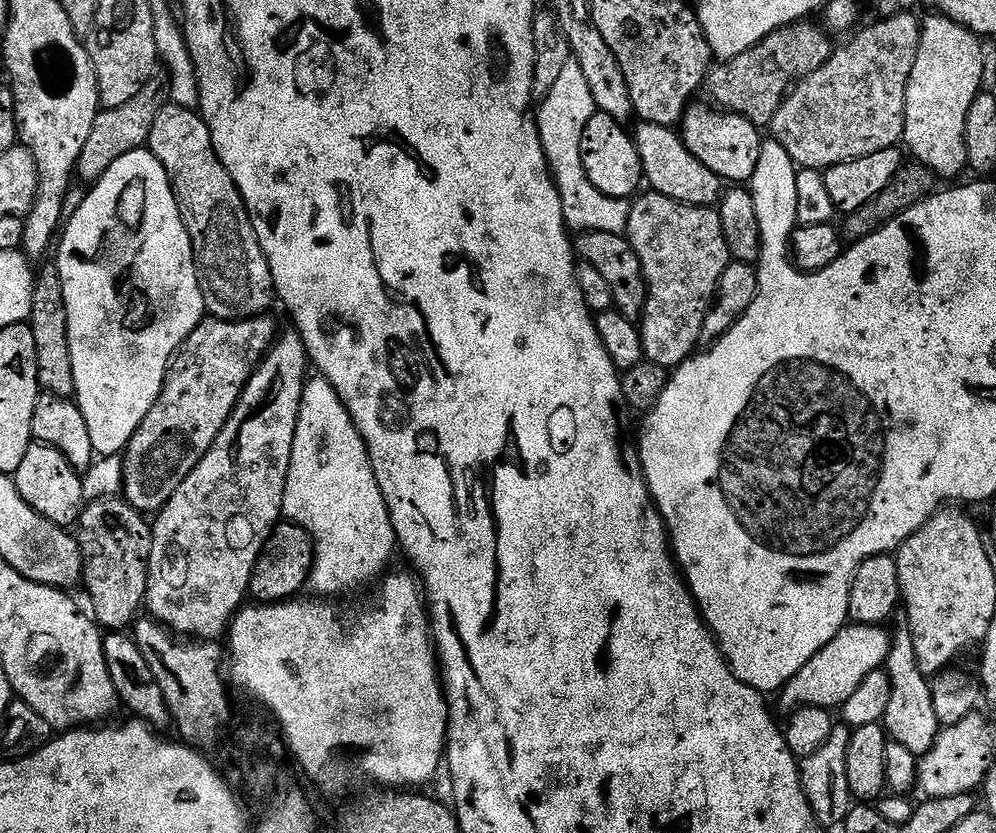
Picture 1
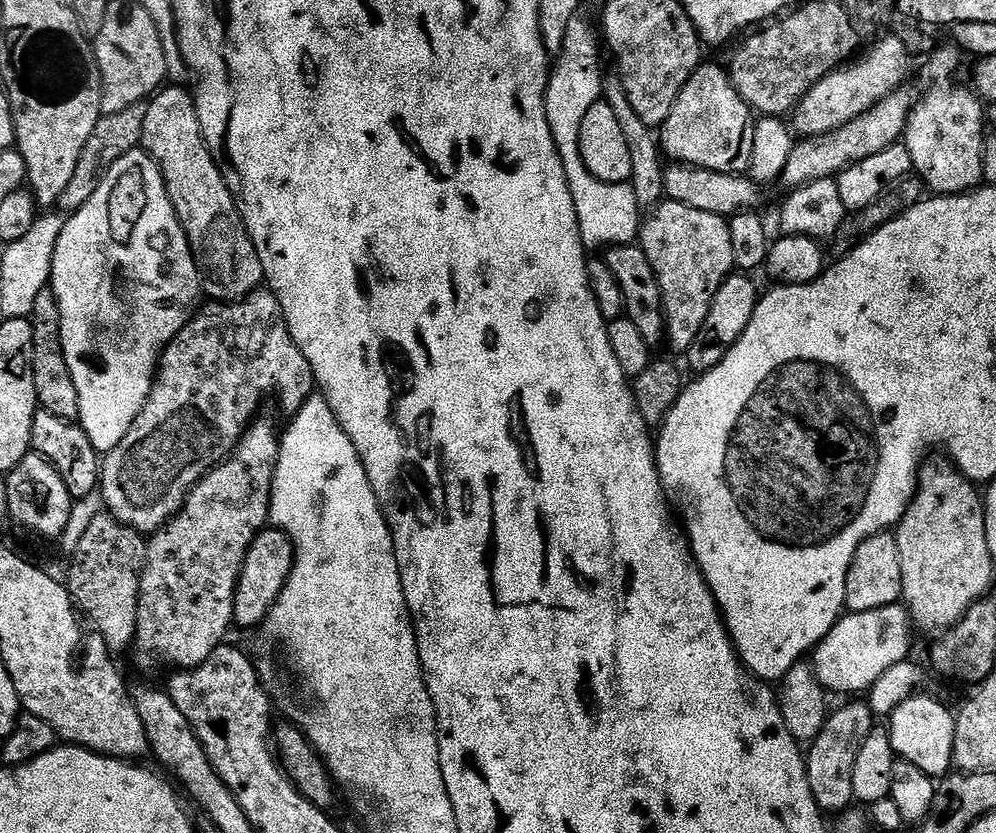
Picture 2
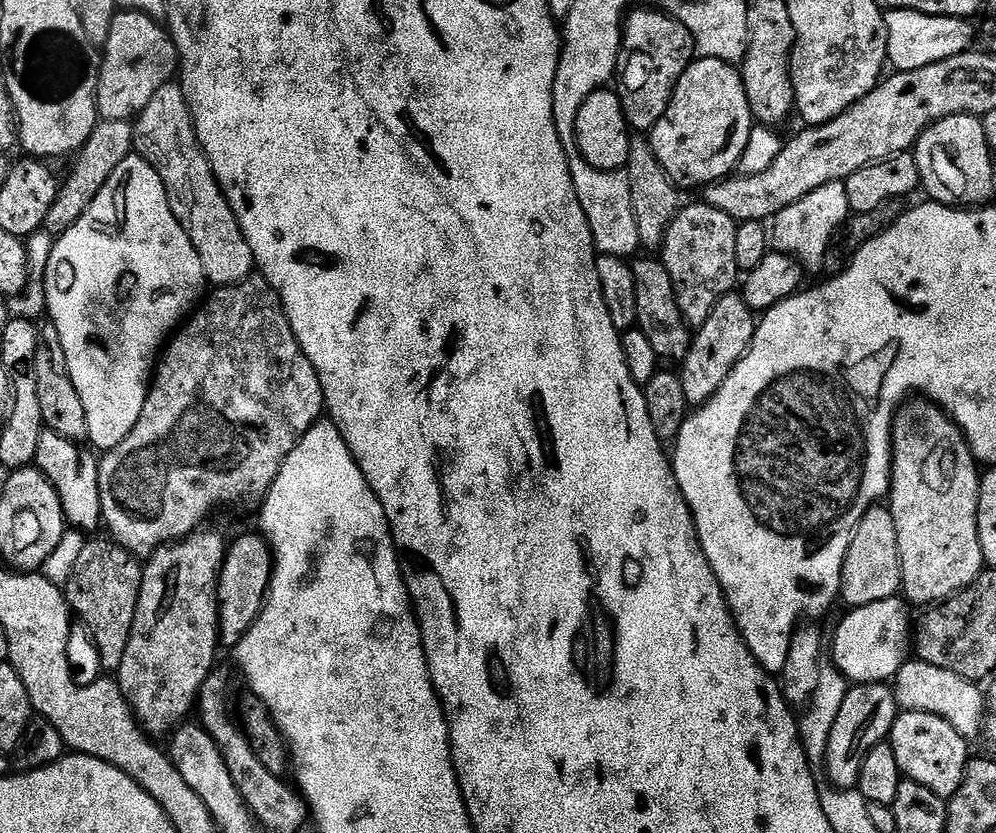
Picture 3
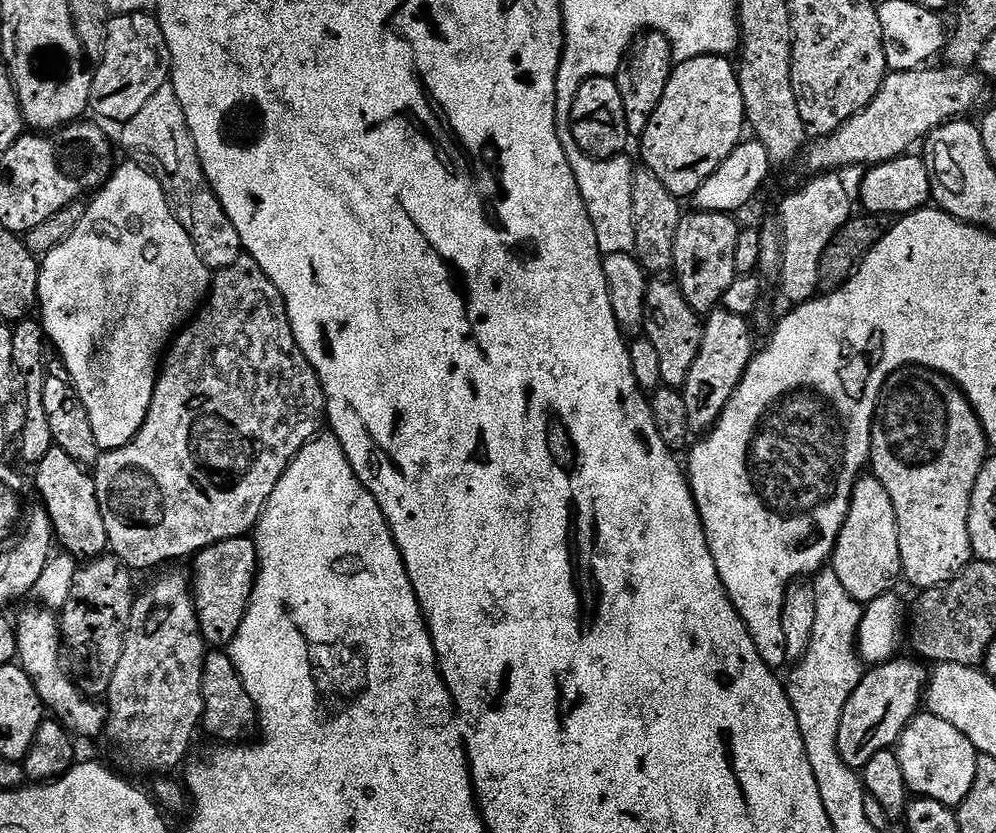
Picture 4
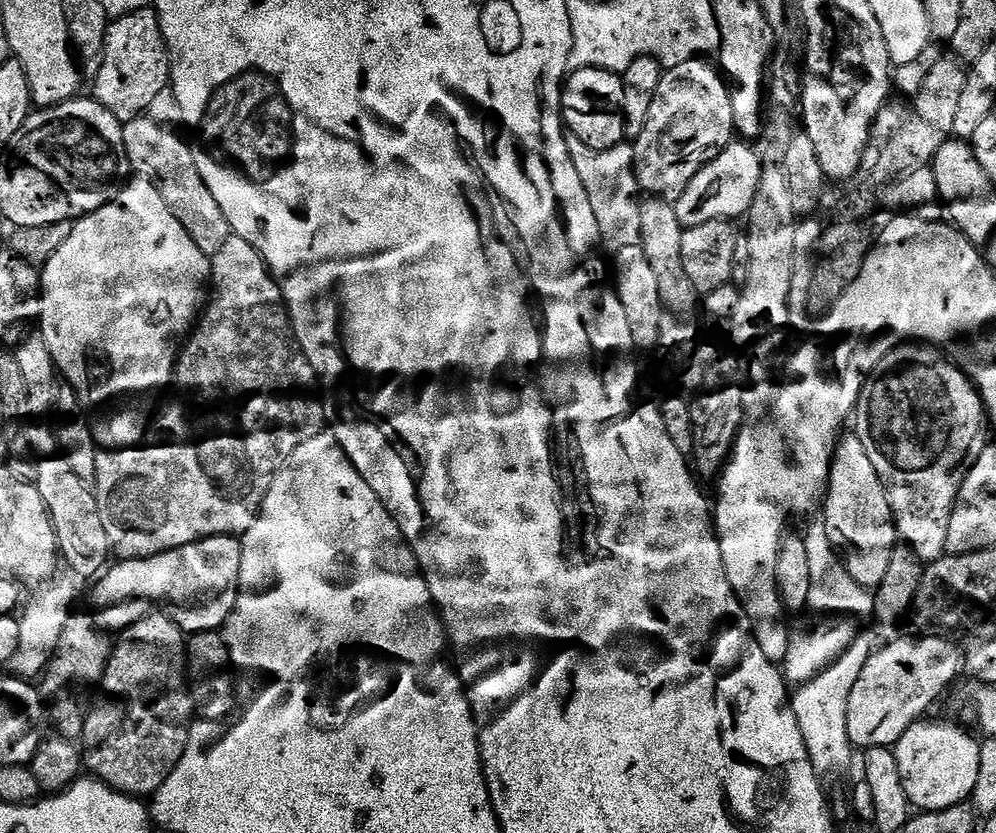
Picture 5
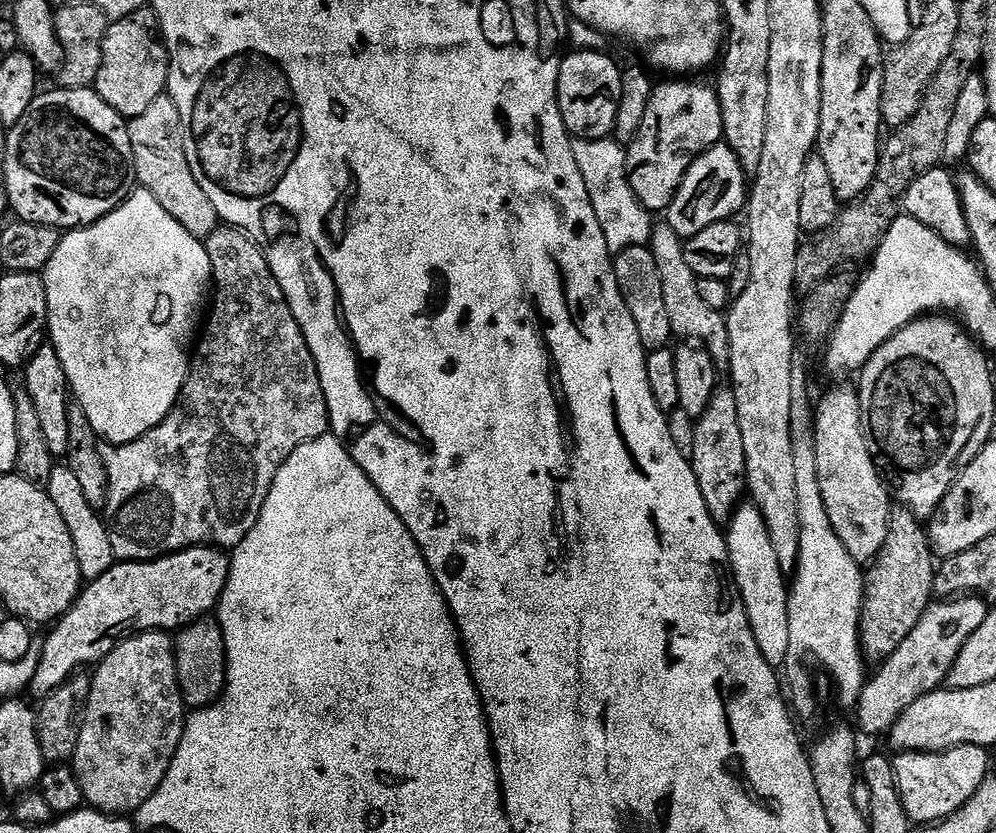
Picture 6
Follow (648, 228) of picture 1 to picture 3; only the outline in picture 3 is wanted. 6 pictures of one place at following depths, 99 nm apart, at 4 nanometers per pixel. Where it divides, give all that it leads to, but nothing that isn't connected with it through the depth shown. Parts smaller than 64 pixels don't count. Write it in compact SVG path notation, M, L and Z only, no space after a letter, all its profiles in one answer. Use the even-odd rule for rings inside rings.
M685 203L666 230L662 259L666 274L670 274L670 282L674 284L678 310L684 315L689 329L701 328L706 318L710 318L710 310L714 310L718 298L729 295L735 284L737 287L741 275L734 247L737 223L730 214L722 214L722 210L714 210L709 204Z

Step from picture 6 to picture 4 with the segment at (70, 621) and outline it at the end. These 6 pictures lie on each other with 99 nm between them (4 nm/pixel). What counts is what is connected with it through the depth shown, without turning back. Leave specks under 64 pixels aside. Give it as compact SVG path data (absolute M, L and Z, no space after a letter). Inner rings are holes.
M251 535L239 536L212 544L196 553L196 580L194 576L194 599L196 601L196 617L200 623L200 632L204 635L205 645L216 650L224 650L231 645L238 630L242 626L242 618L248 609L252 597L252 588L256 585L256 542Z

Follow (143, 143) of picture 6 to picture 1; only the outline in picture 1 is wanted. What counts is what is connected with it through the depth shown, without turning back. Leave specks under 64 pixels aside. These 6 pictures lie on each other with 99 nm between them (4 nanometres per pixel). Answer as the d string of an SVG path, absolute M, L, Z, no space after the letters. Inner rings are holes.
M171 102L165 103L158 118L154 118L154 128L150 130L146 148L154 154L154 158L158 158L158 162L162 162L168 181L172 183L182 222L190 234L190 246L194 250L196 273L207 315L217 320L248 320L252 316L265 315L272 300L274 304L270 266L258 242L258 234L254 234L254 226L250 222L242 194L236 189L234 178L230 178L226 166L222 166L214 150L208 123L199 111Z

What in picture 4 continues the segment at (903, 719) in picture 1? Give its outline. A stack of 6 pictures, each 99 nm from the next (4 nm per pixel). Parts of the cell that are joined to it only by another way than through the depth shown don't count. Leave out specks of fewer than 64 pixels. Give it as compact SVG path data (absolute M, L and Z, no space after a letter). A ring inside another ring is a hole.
M931 714L916 715L906 726L894 751L902 766L902 778L906 778L909 793L934 798L934 802L942 802L951 809L962 803L966 794L970 794L978 753L970 738L966 738L962 730L954 730L950 722L942 722L942 718Z

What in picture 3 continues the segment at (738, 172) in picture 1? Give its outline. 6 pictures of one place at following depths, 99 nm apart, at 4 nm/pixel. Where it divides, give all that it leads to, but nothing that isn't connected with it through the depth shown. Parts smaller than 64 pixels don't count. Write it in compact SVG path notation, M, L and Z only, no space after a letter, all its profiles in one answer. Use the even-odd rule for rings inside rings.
M702 56L693 59L682 78L678 78L670 106L666 106L666 114L662 114L662 118L658 118L658 122L652 127L650 139L658 162L662 162L662 170L670 174L672 181L684 190L700 190L709 184L727 180L740 168L740 159L746 150L746 142L750 142L753 127L752 111L746 98L741 69L718 58Z

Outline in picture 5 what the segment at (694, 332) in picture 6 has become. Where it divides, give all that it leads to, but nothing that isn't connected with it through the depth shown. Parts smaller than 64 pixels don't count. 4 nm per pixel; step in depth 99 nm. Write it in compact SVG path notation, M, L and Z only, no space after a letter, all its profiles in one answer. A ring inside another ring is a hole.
M655 198L641 199L642 210L642 242L640 248L646 250L646 259L654 270L658 281L658 294L662 294L665 309L674 314L692 314L701 303L701 293L696 291L694 282L690 282L686 274L686 266L682 266L682 234L685 228L678 222L675 203Z

